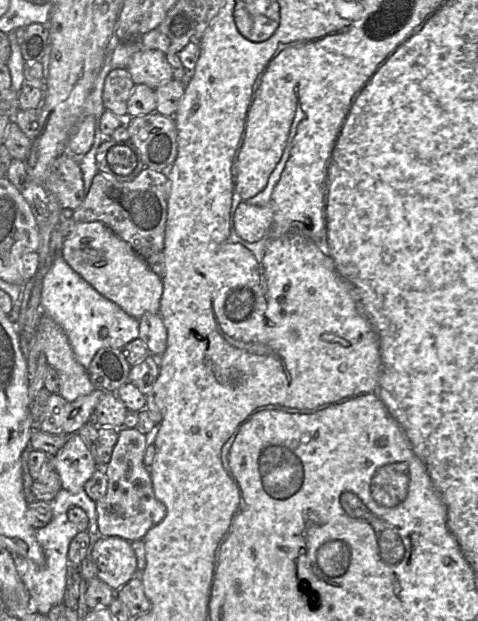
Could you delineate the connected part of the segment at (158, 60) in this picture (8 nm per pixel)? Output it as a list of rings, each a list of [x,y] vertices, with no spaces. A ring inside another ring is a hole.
[[[140,48],[133,54],[126,69],[134,84],[146,84],[153,89],[173,79],[172,68],[160,50]]]

